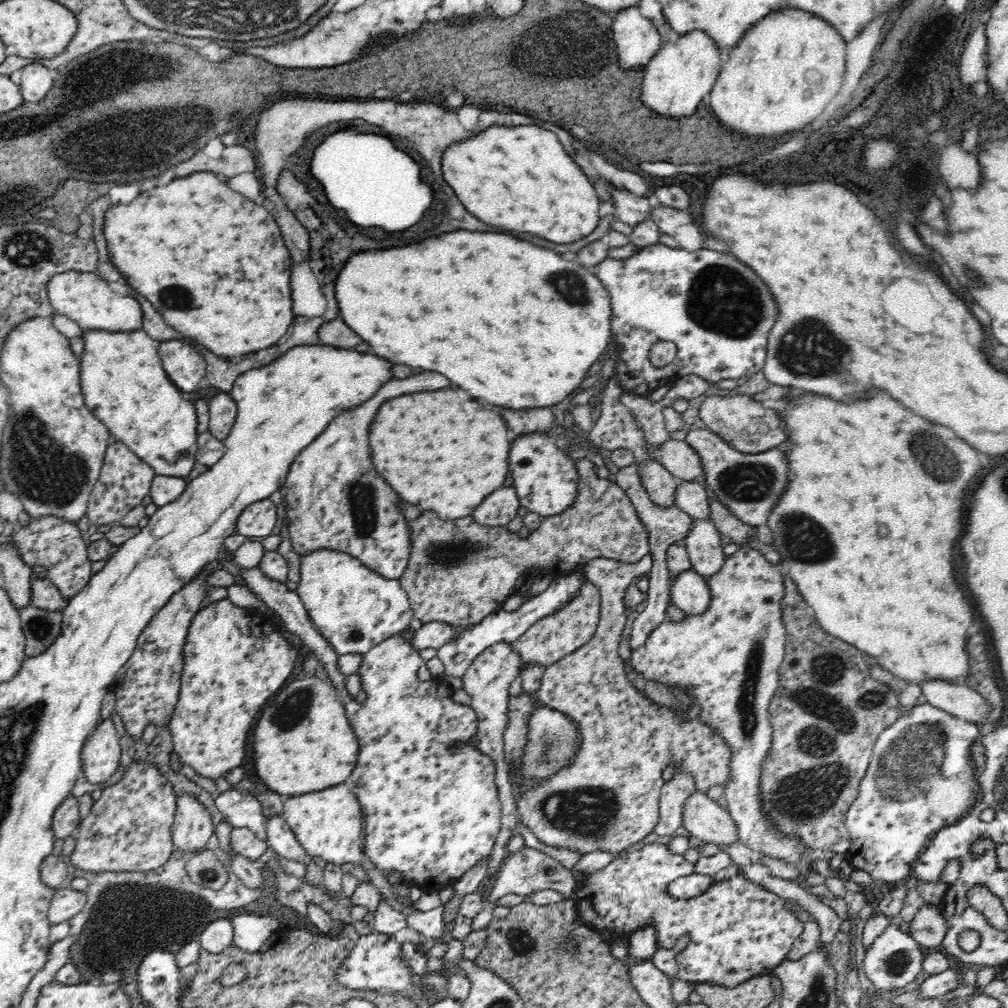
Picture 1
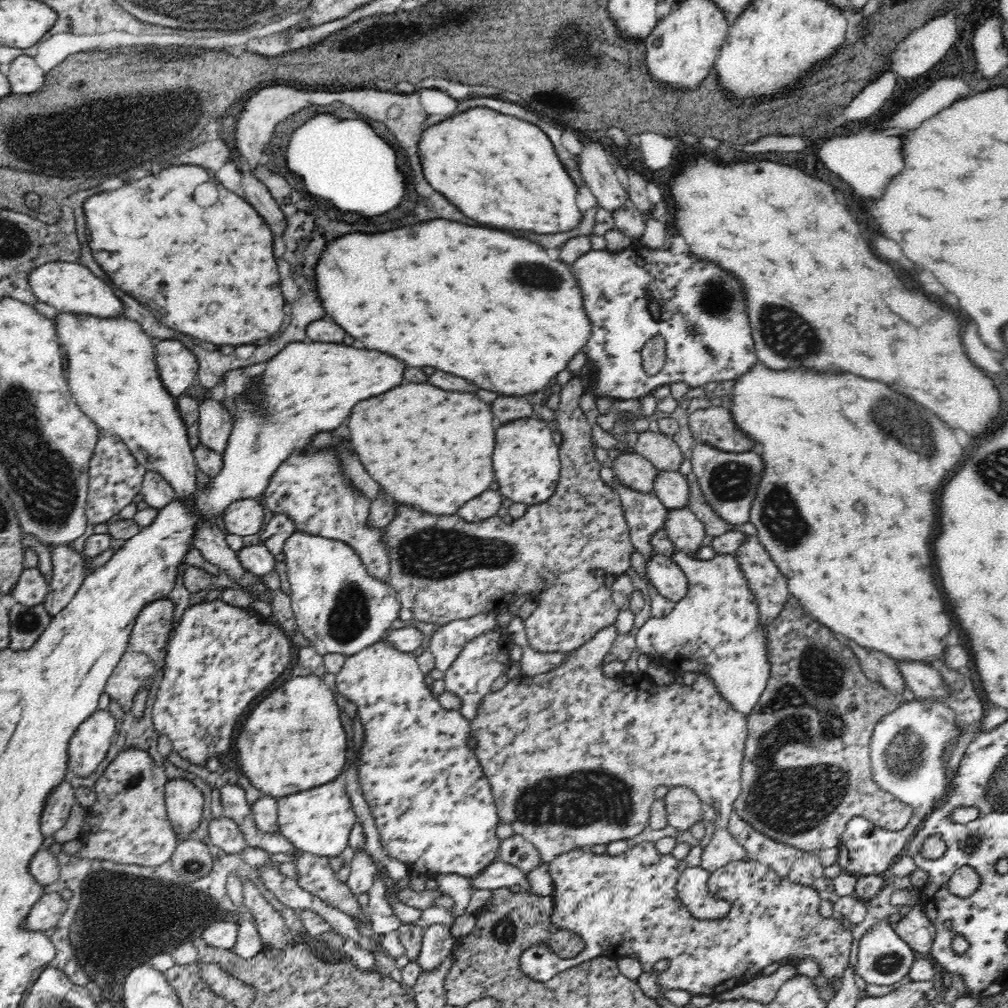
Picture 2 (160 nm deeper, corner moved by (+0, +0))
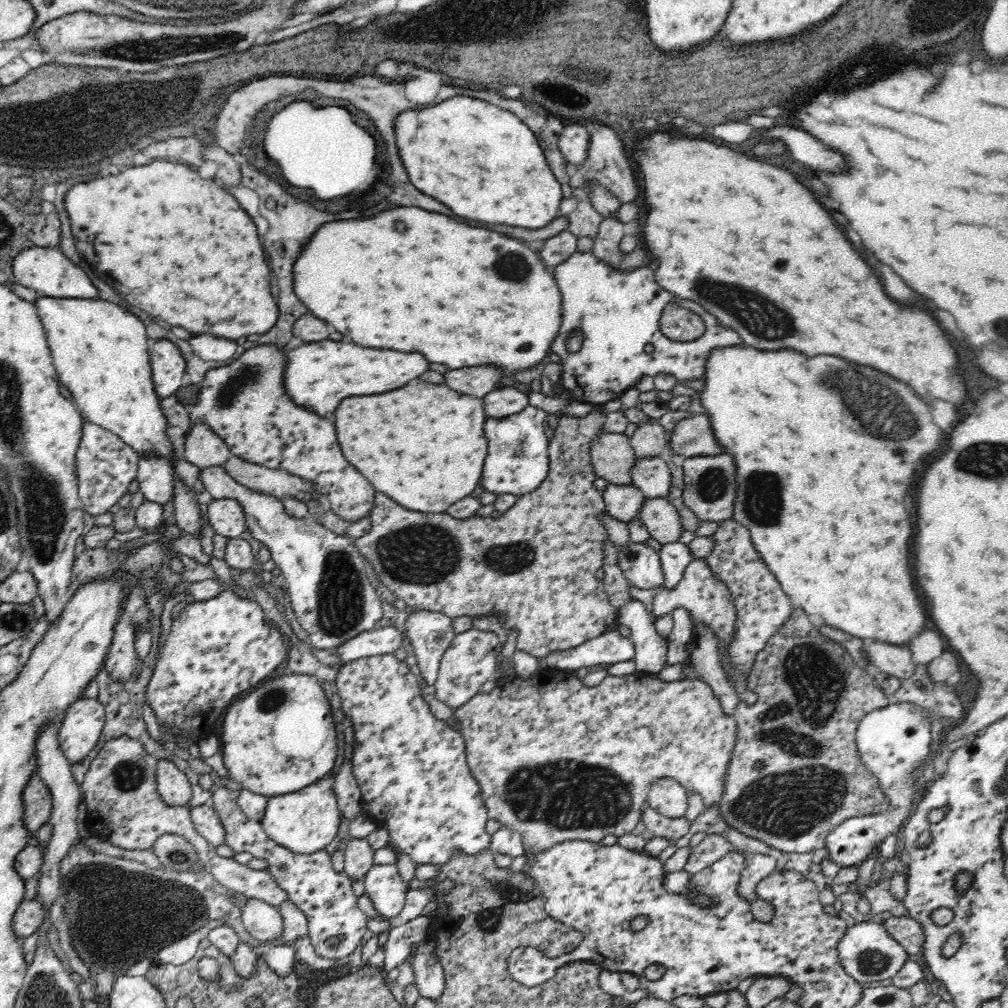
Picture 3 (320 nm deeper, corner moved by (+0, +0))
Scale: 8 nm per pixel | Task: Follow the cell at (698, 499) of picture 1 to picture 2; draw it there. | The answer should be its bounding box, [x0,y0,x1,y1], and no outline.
[653,471,689,509]

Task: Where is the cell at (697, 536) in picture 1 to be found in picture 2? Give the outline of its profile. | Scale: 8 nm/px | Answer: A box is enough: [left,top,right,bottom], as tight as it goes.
[662,509,705,557]

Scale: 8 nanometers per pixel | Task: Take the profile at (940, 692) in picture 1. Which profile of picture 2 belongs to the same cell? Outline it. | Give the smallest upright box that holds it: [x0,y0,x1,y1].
[894,660,950,698]

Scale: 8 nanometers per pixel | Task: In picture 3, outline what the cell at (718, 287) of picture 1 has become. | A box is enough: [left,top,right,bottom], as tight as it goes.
[551,251,743,405]

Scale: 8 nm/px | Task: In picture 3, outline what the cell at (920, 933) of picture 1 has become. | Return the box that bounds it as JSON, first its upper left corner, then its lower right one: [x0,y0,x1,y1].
[882,915,924,956]

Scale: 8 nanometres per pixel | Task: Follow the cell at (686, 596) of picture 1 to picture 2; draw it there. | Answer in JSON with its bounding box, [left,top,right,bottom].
[644,552,688,603]

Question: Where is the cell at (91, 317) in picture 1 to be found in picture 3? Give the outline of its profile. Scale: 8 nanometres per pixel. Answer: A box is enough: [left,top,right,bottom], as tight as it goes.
[10,246,98,298]

